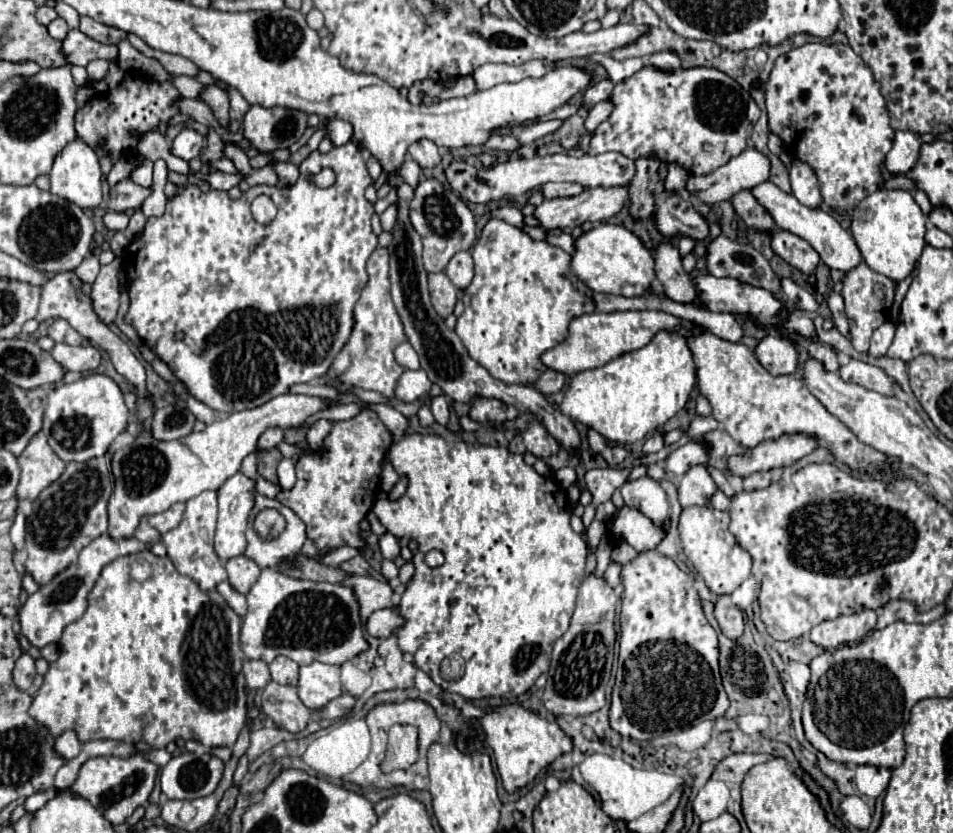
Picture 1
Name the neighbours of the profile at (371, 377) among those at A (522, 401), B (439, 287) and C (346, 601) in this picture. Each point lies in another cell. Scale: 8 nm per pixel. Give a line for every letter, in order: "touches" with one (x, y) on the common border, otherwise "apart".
A: touches (391, 296)
B: apart
C: apart

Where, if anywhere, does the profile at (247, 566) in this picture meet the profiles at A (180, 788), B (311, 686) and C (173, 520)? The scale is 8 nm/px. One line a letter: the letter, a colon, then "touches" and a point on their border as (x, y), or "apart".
A: apart
B: apart
C: apart

